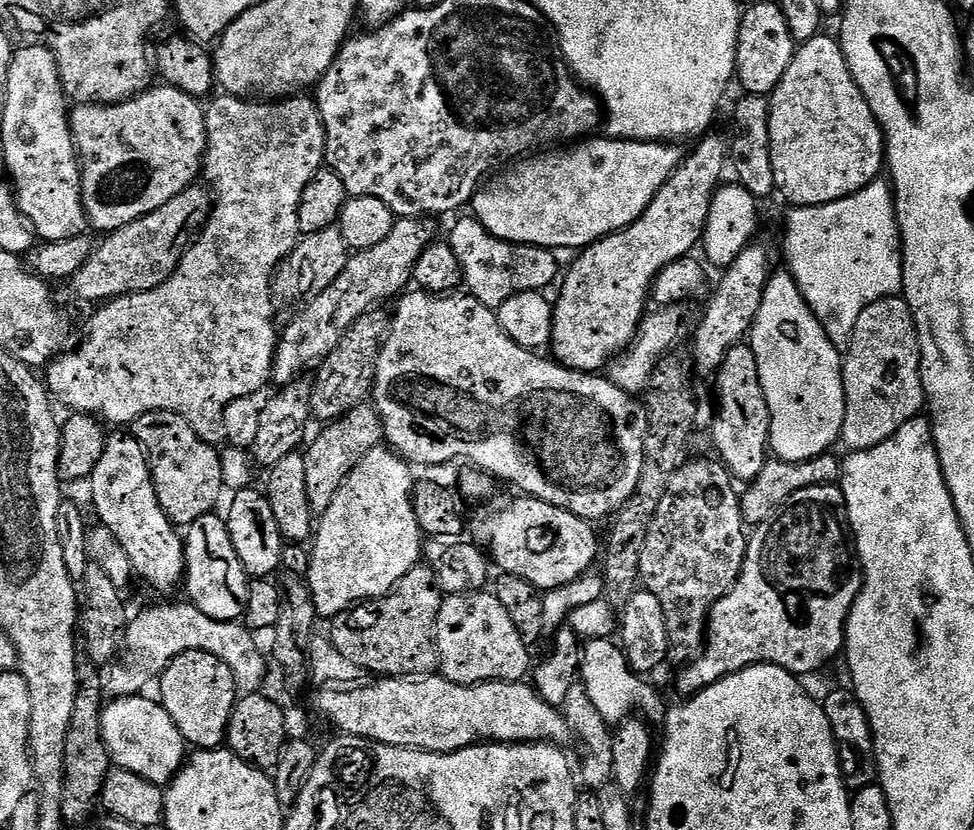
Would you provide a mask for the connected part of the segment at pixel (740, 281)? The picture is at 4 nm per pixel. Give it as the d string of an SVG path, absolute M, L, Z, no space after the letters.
M756 247L745 248L732 263L732 267L723 273L724 281L700 320L700 329L696 332L696 352L694 351L694 368L699 375L701 372L702 375L711 377L719 372L728 352L745 343L758 310L764 305L764 291L772 277L774 265L767 250Z

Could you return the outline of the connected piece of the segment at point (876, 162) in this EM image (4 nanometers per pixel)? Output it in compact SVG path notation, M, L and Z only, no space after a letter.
M827 34L818 36L811 44L803 45L797 51L796 57L792 59L790 70L784 75L784 81L780 83L770 97L770 107L772 109L770 114L770 162L774 166L774 178L779 195L784 195L789 200L789 205L802 208L818 208L823 204L836 204L847 196L853 196L856 192L861 192L863 188L875 182L885 171L886 145L884 131L880 129L880 124L874 118L874 110L870 110L858 82L852 76L848 59L844 56L843 47L837 41L835 44Z

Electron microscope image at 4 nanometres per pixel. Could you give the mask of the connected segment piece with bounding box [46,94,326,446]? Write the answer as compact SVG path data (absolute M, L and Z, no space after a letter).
M227 94L221 95L221 97L221 100L213 99L211 101L211 103L213 102L212 109L209 107L204 117L208 131L208 149L204 155L202 180L205 180L203 183L207 185L214 197L208 223L204 225L200 235L192 241L192 247L180 259L175 274L165 284L142 294L121 296L118 300L110 300L103 306L97 307L100 309L88 320L88 329L84 332L84 341L73 352L71 350L65 351L59 358L53 359L46 368L46 373L48 372L46 387L49 393L57 401L60 399L66 407L72 408L68 410L73 413L94 416L97 420L107 422L109 425L112 423L131 426L135 424L139 416L145 416L148 412L173 412L174 415L181 416L196 431L198 438L202 438L207 444L217 446L225 443L224 411L235 400L257 395L261 391L259 388L264 383L267 385L271 381L272 365L276 363L276 346L278 343L278 328L276 332L276 324L272 321L274 277L281 265L295 251L297 243L301 239L298 212L304 191L326 164L324 154L326 130L315 99L288 98L283 102L245 102L243 99Z

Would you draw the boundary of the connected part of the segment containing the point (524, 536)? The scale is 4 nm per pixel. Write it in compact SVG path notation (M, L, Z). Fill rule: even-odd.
M520 496L519 499L492 512L486 510L476 513L468 522L468 532L471 539L481 547L488 549L493 565L501 569L501 573L508 573L524 579L539 589L541 593L552 592L556 588L565 588L567 584L589 575L593 571L592 563L600 556L600 545L593 530L595 528L589 521L580 516L570 514L564 508L554 507L537 497Z

